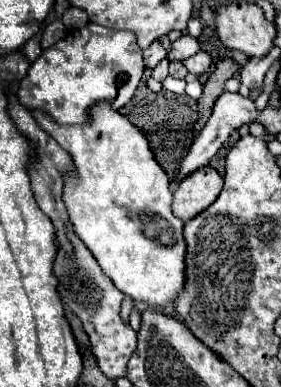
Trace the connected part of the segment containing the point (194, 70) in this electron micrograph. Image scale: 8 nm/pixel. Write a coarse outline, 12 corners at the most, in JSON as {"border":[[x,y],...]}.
{"border":[[197,52],[183,64],[191,74],[203,74],[211,66],[207,52]]}

